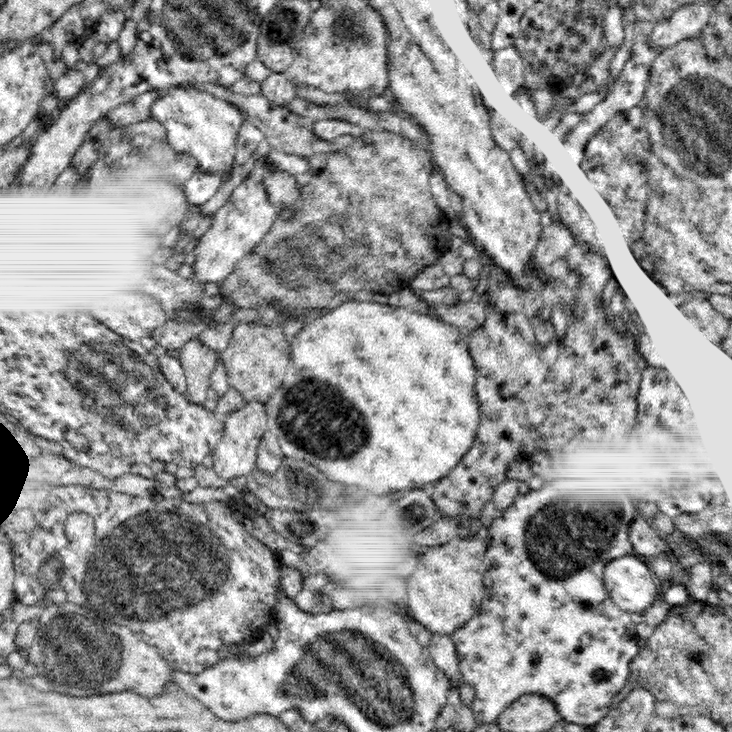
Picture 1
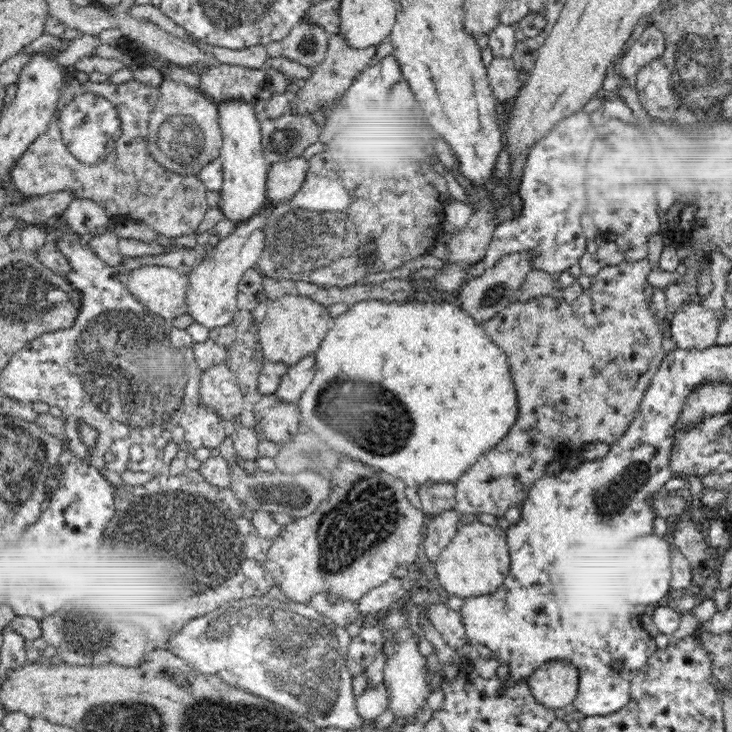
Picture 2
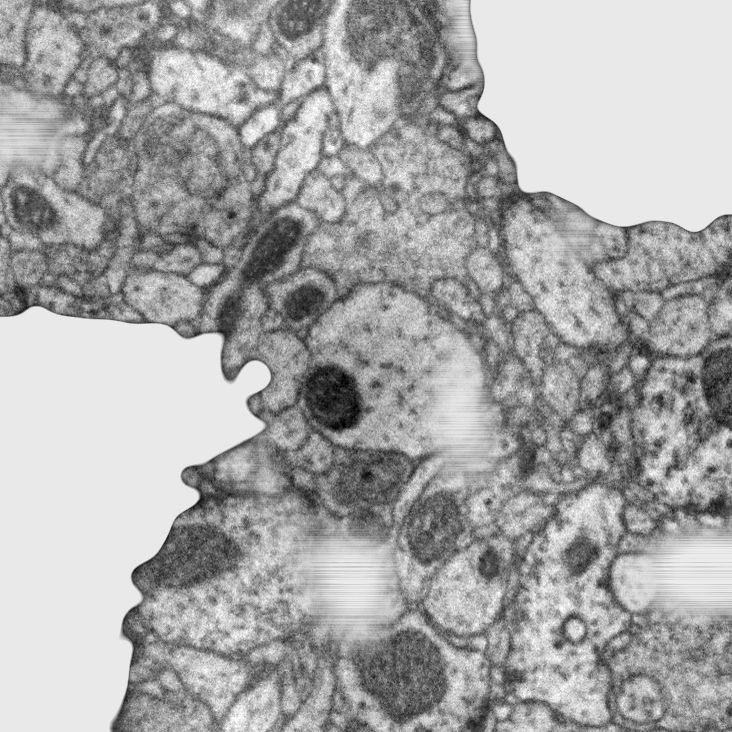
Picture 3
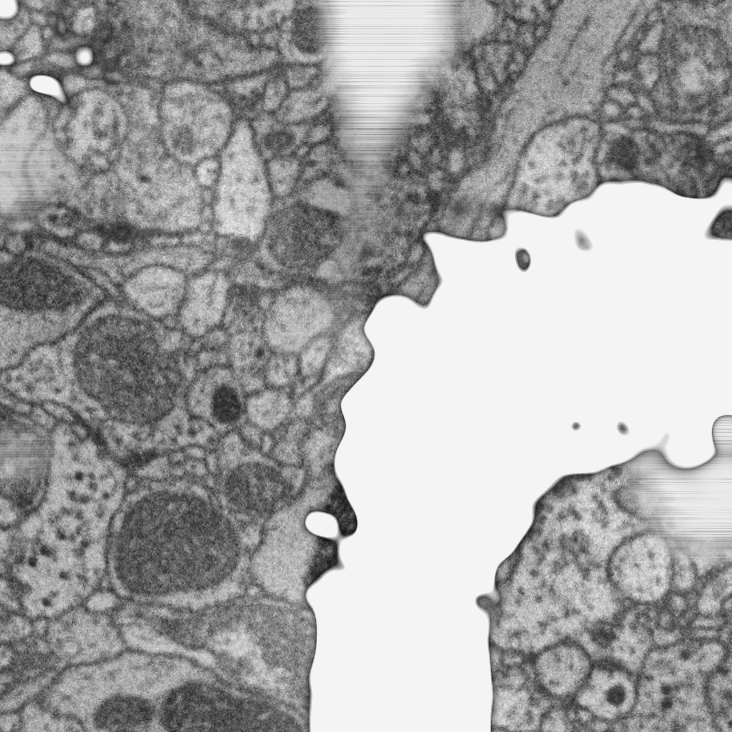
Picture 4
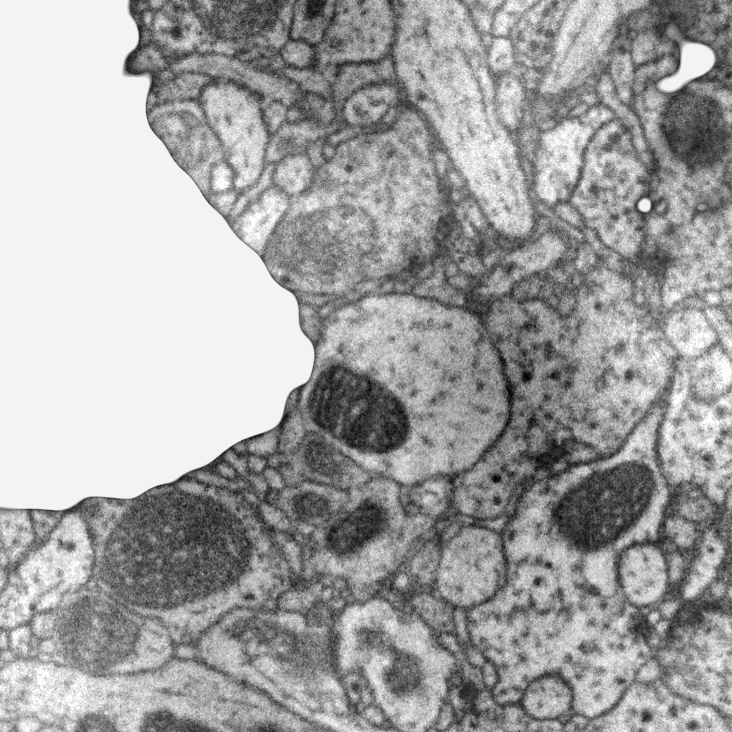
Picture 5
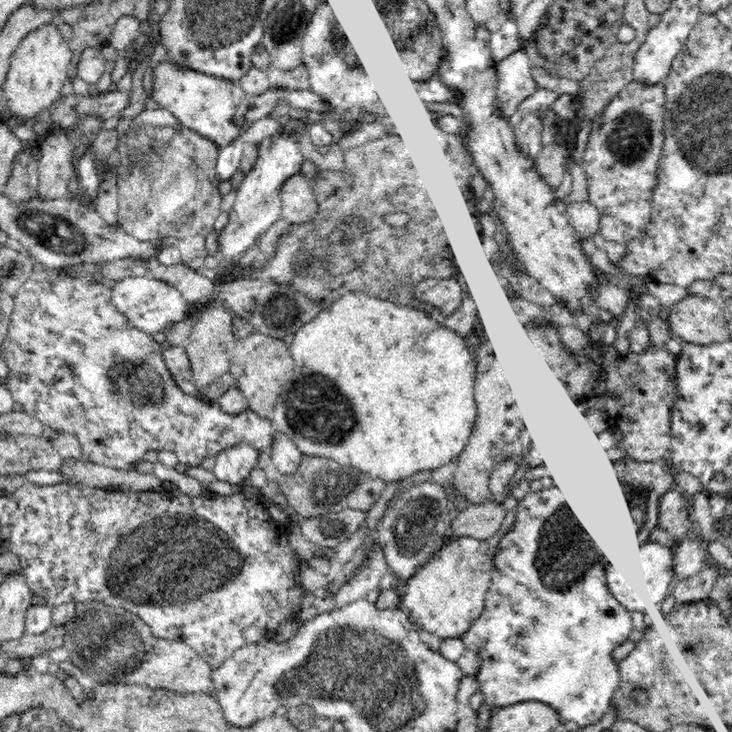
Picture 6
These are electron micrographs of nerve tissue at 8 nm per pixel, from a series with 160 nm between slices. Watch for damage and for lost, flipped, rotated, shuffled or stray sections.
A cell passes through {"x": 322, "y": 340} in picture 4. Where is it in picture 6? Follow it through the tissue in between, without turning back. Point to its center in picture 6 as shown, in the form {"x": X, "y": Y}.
{"x": 234, "y": 466}

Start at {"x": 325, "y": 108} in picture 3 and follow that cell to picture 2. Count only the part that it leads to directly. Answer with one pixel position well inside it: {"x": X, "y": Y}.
{"x": 212, "y": 289}

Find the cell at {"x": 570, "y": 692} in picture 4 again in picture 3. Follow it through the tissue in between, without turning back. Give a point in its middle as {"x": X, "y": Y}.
{"x": 528, "y": 721}

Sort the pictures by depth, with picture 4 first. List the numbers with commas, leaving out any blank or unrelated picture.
4, 2, 5, 1, 6, 3

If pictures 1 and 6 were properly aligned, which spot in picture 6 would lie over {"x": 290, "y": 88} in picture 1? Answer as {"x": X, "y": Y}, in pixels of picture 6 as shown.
{"x": 298, "y": 82}

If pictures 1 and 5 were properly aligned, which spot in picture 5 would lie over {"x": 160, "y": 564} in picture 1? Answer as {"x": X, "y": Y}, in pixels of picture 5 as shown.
{"x": 182, "y": 552}

